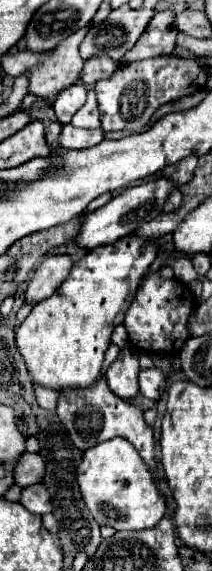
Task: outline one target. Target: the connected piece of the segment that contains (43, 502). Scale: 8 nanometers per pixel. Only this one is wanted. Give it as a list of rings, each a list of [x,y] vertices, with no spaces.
[[[42,484],[36,486],[28,486],[22,490],[22,506],[26,506],[32,514],[48,514],[52,512],[52,504],[50,504],[50,494]]]

